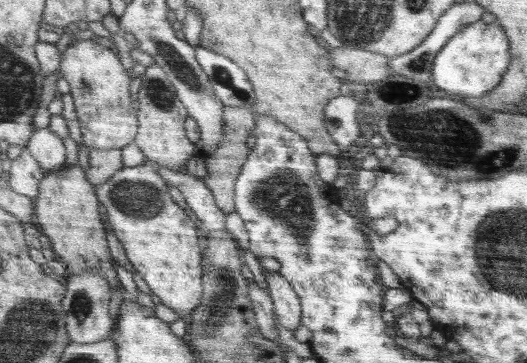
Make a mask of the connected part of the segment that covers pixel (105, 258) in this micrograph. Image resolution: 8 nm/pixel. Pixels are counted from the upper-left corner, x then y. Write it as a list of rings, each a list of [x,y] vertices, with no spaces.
[[[77,164],[64,165],[60,170],[45,173],[39,183],[39,192],[38,197],[34,199],[35,225],[40,233],[51,241],[56,258],[66,263],[68,274],[78,276],[88,270],[97,270],[100,276],[109,280],[110,287],[114,287],[114,291],[122,289],[112,269],[113,259],[106,245],[99,215],[101,205],[93,185],[85,177],[85,172]]]

